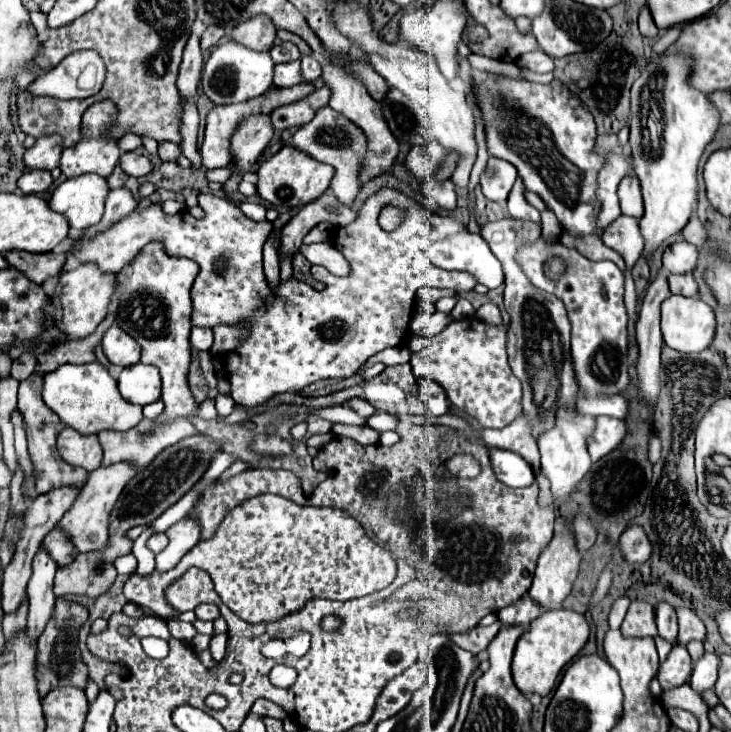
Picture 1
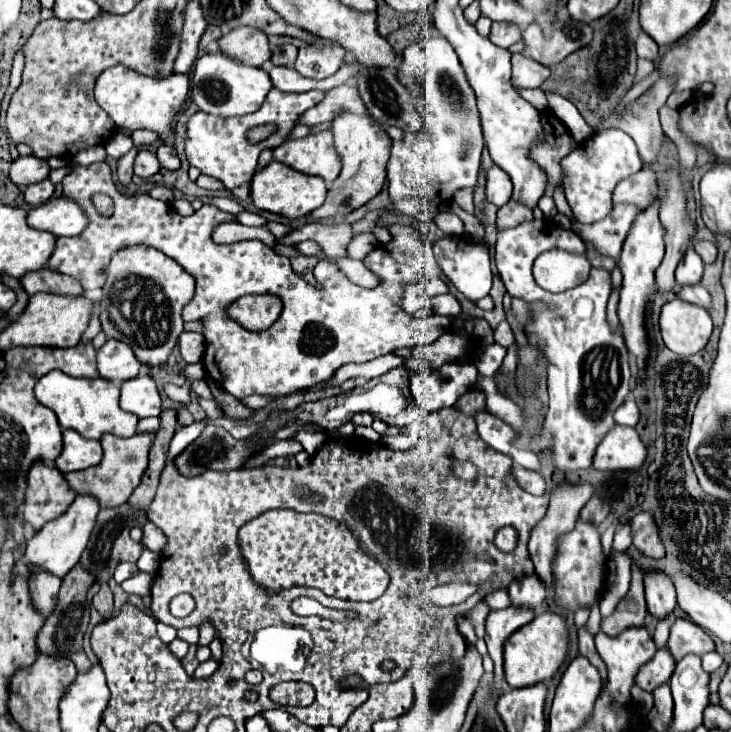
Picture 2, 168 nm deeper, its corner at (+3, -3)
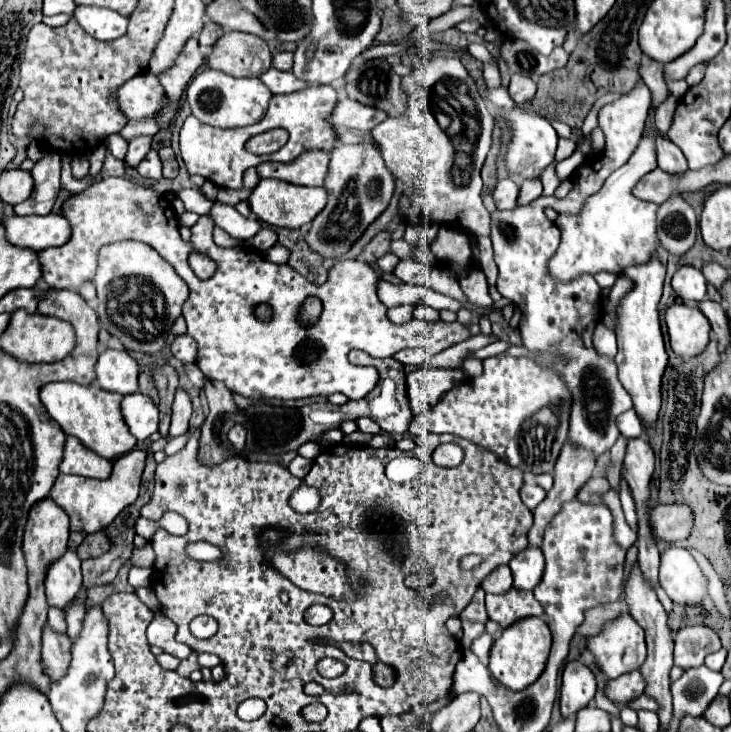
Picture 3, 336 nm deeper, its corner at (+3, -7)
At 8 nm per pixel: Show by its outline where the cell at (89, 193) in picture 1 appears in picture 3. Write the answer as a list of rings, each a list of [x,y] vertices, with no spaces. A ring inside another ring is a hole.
[[[62,214],[48,216],[10,216],[4,224],[4,236],[10,244],[34,252],[66,244],[72,234],[70,222]]]

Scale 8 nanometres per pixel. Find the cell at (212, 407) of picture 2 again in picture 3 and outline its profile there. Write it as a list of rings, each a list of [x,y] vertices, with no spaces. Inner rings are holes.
[[[190,363],[184,365],[184,370],[193,383],[193,385],[199,389],[202,389],[205,383],[205,376],[202,374],[201,370],[198,368],[196,363]]]

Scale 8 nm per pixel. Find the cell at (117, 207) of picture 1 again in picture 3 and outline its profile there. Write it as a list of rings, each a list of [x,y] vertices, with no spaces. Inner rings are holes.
[[[136,136],[136,138],[132,138],[130,146],[128,146],[128,154],[126,154],[126,164],[136,168],[142,162],[142,158],[148,154],[150,142],[152,142],[152,136]]]

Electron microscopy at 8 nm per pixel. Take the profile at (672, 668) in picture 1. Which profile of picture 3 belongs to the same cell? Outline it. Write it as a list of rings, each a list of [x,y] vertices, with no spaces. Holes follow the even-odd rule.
[[[638,670],[630,672],[630,674],[622,674],[614,680],[608,680],[604,686],[604,696],[610,702],[614,702],[616,706],[638,698],[642,692],[644,692],[644,680]]]

